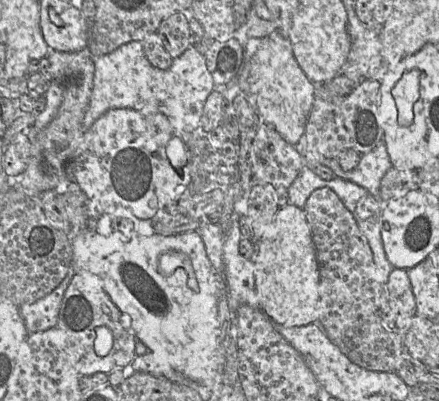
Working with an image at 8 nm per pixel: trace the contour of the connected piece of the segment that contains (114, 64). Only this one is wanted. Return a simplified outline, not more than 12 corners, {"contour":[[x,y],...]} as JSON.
{"contour":[[140,41],[92,56],[84,132],[115,108],[156,107],[200,128],[215,85],[189,46],[165,70]]}

